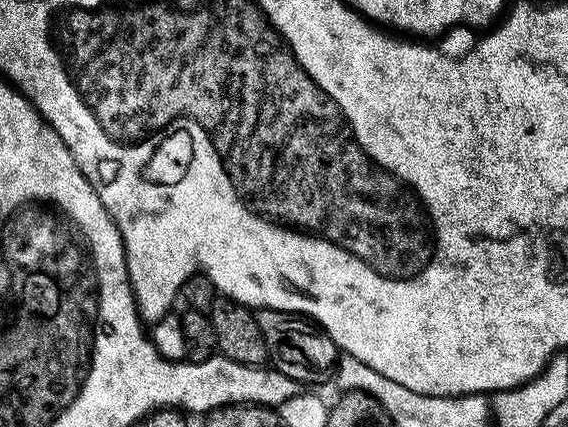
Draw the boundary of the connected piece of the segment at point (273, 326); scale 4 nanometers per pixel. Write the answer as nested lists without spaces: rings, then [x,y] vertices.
[[[262,307],[256,312],[259,333],[263,333],[263,341],[267,341],[270,356],[278,359],[282,368],[292,372],[293,380],[298,385],[317,383],[325,374],[336,368],[339,358],[337,346],[324,329],[317,326],[312,319],[291,311],[276,311],[270,307]]]

